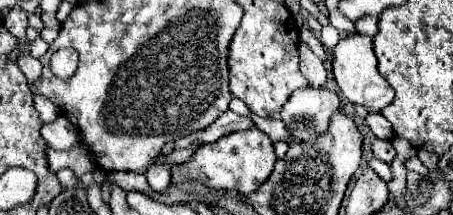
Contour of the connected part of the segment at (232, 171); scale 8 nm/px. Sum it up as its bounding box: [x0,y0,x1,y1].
[172,128,276,194]

